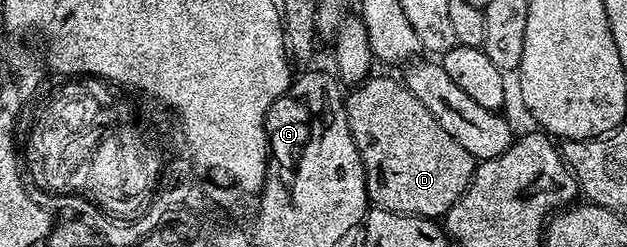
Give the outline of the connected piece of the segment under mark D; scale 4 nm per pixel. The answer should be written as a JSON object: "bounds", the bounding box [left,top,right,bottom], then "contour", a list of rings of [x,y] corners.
{"bounds":[346,75,477,220],"contour":[[[379,75],[368,77],[354,88],[352,95],[346,96],[347,120],[349,121],[349,129],[353,133],[353,141],[357,145],[357,153],[363,162],[363,168],[367,174],[367,197],[375,207],[383,207],[386,211],[396,211],[398,215],[420,215],[423,219],[438,220],[440,217],[446,216],[450,207],[452,207],[458,199],[463,196],[465,189],[471,183],[471,179],[475,176],[477,161],[467,150],[465,150],[459,142],[453,137],[449,137],[449,133],[445,133],[445,129],[441,129],[441,125],[437,121],[437,117],[433,117],[433,113],[429,113],[429,109],[425,109],[425,105],[421,105],[421,101],[417,101],[417,97],[402,82],[399,83],[395,79],[390,79],[387,75]]]}

